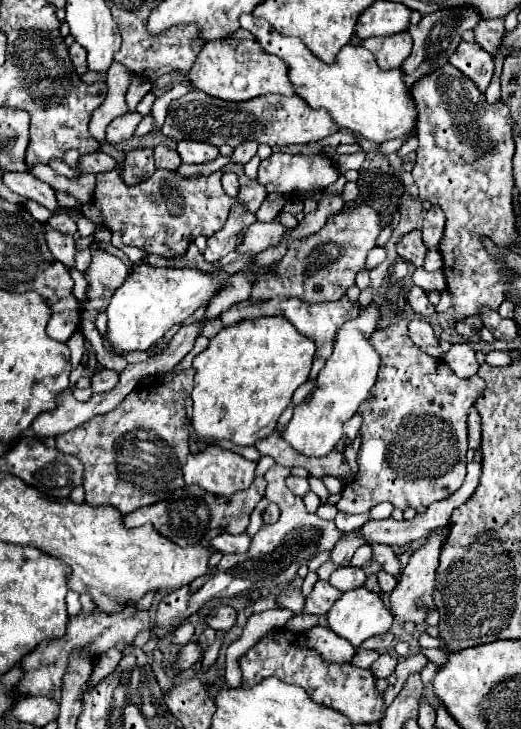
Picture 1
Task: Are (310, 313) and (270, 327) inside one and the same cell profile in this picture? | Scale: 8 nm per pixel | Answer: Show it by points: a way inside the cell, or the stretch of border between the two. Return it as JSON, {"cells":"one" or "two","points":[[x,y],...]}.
{"cells":"two","points":[[224,326],[239,323],[244,321],[244,319],[262,317],[286,318],[303,336],[315,342],[316,352],[314,359]]}

